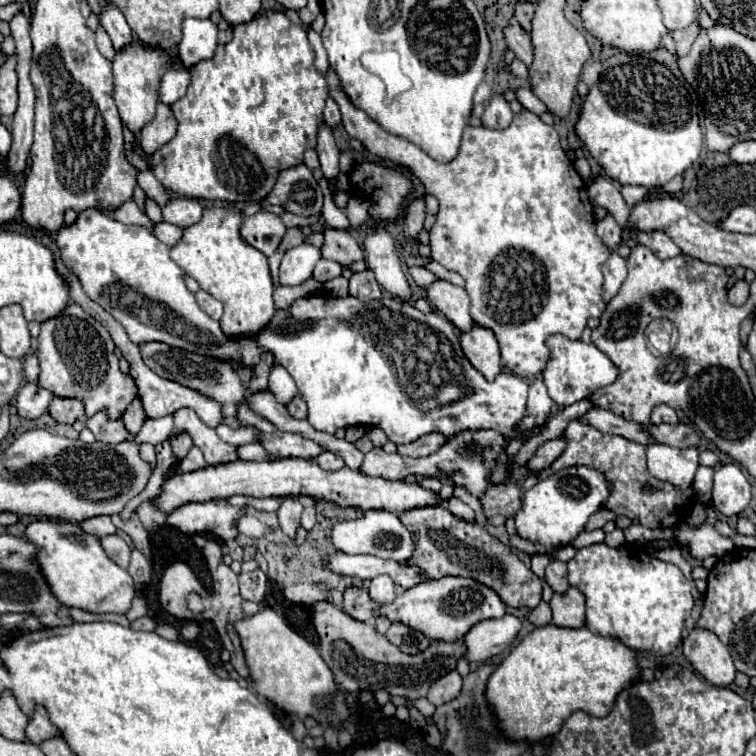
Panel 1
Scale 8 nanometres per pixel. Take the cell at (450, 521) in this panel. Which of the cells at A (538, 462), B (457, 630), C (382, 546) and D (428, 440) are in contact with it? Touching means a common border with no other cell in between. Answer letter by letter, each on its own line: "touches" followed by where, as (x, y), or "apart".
A: apart
B: touches (479, 582)
C: touches (411, 535)
D: apart

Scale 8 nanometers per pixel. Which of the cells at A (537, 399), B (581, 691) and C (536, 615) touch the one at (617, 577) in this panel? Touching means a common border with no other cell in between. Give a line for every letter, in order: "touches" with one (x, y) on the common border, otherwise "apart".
A: apart
B: touches (614, 636)
C: apart

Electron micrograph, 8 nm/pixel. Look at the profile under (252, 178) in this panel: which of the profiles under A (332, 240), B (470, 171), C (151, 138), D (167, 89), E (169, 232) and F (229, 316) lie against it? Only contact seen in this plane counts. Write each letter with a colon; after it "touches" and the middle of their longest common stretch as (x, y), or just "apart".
A: apart
B: touches (327, 86)
C: touches (175, 133)
D: touches (187, 87)
E: apart
F: touches (222, 203)

